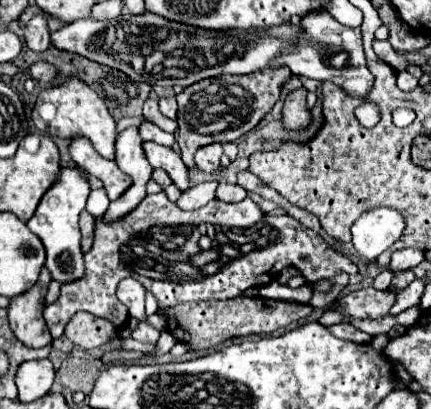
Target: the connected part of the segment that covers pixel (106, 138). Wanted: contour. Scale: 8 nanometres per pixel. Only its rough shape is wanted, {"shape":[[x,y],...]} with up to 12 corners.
{"shape":[[67,77],[37,95],[45,135],[85,135],[115,159],[115,119],[103,99]]}

